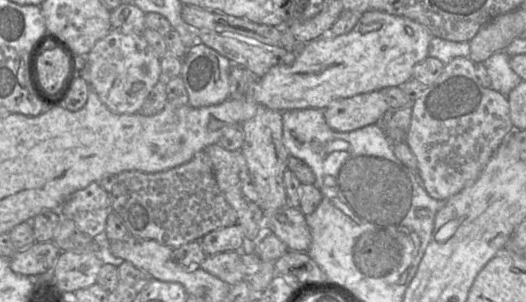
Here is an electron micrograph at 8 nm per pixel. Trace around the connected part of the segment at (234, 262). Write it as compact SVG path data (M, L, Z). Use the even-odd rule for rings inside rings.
M227 251L207 256L200 267L230 286L246 278L246 267L242 262L240 251Z

